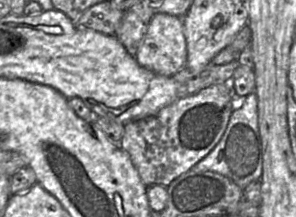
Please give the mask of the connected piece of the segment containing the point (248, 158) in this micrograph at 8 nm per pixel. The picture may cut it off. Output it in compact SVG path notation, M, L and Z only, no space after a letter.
M255 92L235 103L227 128L214 149L192 169L221 174L240 188L259 181L263 173L263 145L258 125L258 101Z

